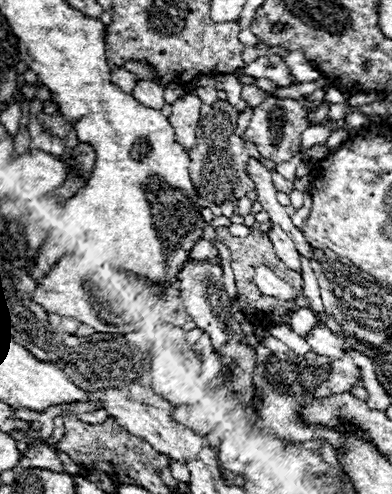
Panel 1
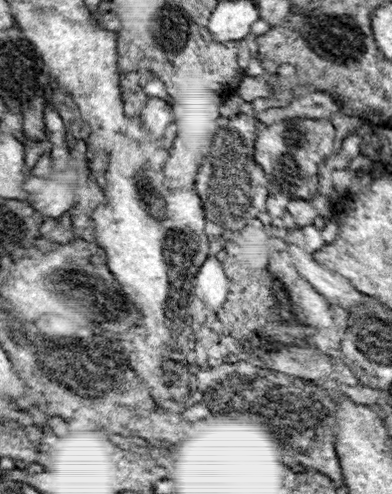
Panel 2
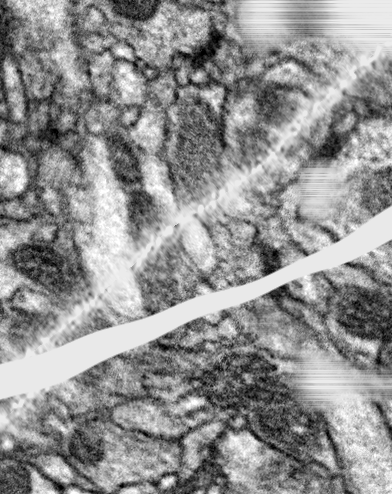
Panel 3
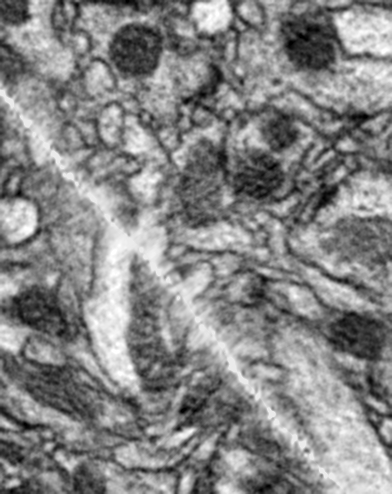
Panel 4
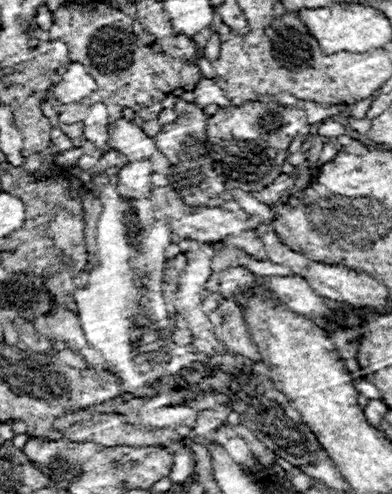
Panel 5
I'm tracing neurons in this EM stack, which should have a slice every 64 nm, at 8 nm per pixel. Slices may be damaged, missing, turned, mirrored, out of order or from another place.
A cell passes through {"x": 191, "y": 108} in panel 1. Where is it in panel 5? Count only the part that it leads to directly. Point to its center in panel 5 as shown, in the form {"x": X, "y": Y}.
{"x": 133, "y": 183}

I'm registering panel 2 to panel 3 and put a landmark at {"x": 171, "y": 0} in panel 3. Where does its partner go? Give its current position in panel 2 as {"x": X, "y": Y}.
{"x": 199, "y": 35}

